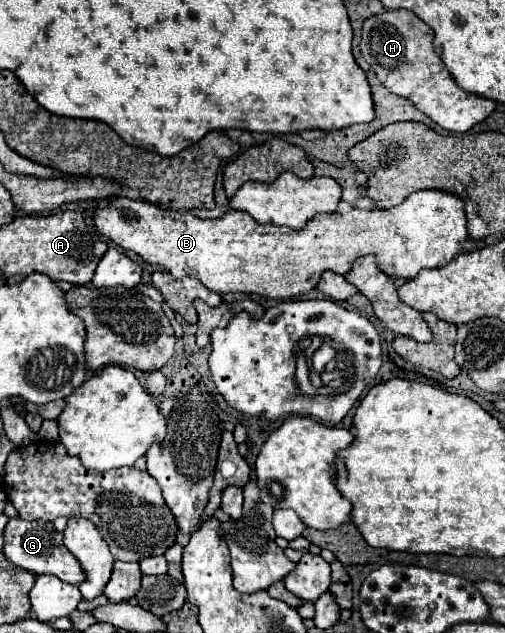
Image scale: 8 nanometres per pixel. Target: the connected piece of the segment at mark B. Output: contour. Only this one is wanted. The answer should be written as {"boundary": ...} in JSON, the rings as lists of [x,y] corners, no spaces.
{"boundary":[[[422,190],[412,192],[402,204],[388,210],[360,210],[352,208],[346,214],[316,214],[302,230],[290,230],[288,226],[260,224],[250,214],[228,210],[220,218],[202,220],[188,210],[162,210],[156,204],[148,204],[144,200],[130,200],[126,196],[114,196],[106,200],[106,206],[92,212],[96,230],[112,240],[122,250],[136,252],[148,264],[164,266],[174,278],[198,278],[212,292],[228,294],[228,292],[244,292],[244,294],[260,294],[274,300],[290,300],[312,290],[320,276],[326,270],[346,274],[352,262],[360,256],[372,254],[376,258],[376,266],[384,270],[384,274],[394,278],[414,278],[424,268],[438,268],[448,264],[460,254],[462,242],[468,240],[466,230],[466,214],[464,202],[454,194],[446,194],[440,190]]]}

